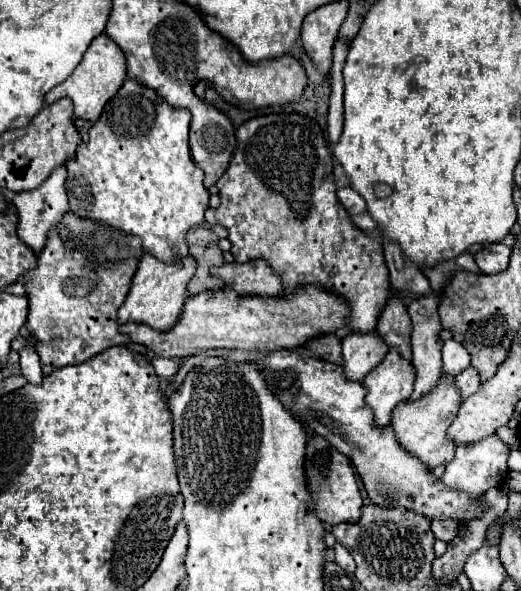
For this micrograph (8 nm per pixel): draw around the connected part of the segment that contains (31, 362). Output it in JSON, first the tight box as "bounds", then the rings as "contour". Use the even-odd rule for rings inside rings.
{"bounds":[19,348,43,384],"contour":[[[23,348],[19,350],[19,356],[21,356],[21,372],[23,376],[31,382],[31,384],[41,384],[43,380],[43,372],[41,372],[41,364],[39,364],[39,354],[35,348]]]}

